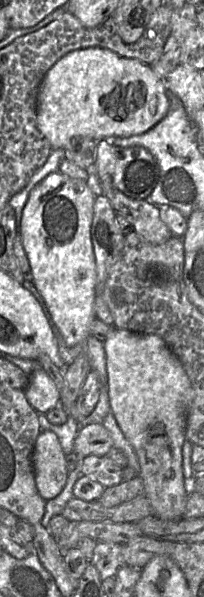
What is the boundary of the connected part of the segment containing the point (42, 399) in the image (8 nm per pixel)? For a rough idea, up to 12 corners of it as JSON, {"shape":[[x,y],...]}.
{"shape":[[44,369],[34,371],[26,399],[37,413],[60,405],[60,394]]}

